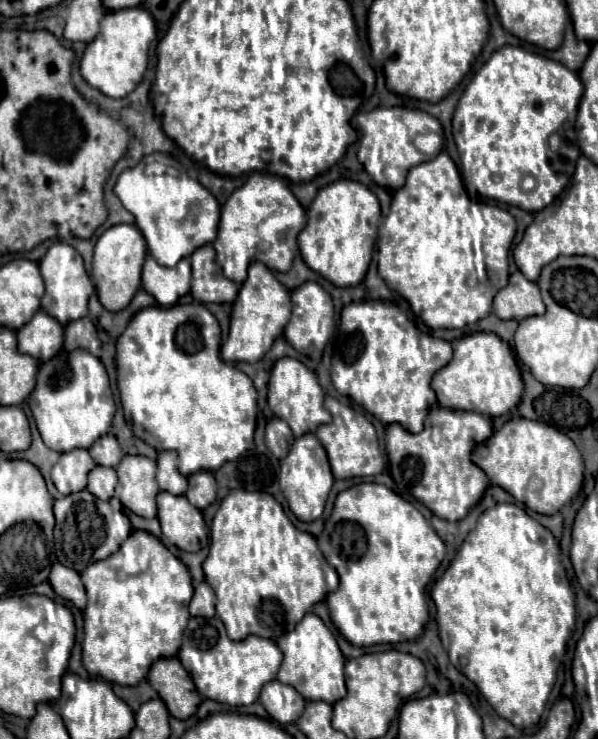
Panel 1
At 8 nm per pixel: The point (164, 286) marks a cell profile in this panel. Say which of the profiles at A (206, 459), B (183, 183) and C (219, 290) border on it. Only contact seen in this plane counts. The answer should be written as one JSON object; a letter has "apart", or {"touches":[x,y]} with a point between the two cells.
{"A":{"touches":[167,304]},"B":{"touches":[163,264]},"C":{"touches":[190,274]}}

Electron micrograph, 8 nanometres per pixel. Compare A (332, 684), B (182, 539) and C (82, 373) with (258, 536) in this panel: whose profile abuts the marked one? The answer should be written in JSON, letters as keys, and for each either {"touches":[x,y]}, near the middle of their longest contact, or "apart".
{"A":{"touches":[294,627]},"B":{"touches":[208,535]},"C":"apart"}

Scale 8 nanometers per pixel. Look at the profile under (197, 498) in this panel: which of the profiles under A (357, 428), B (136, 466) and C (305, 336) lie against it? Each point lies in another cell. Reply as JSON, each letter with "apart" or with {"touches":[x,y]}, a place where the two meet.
{"A":"apart","B":"apart","C":"apart"}

